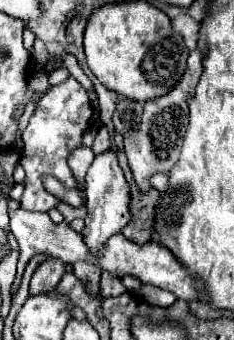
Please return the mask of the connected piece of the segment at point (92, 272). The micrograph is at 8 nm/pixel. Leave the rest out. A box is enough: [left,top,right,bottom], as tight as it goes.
[72,261,100,295]

